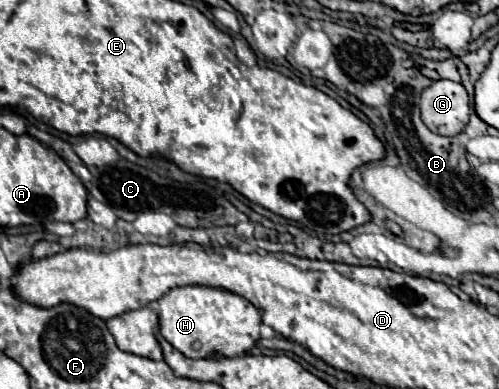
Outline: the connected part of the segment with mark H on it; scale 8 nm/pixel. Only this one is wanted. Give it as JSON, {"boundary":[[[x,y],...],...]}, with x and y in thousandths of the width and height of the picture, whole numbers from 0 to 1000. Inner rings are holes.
{"boundary":[[[359,735],[319,766],[319,828],[323,828],[323,864],[375,920],[411,920],[423,910],[483,915],[499,905],[519,874],[523,807],[503,776],[459,746],[423,735]]]}

